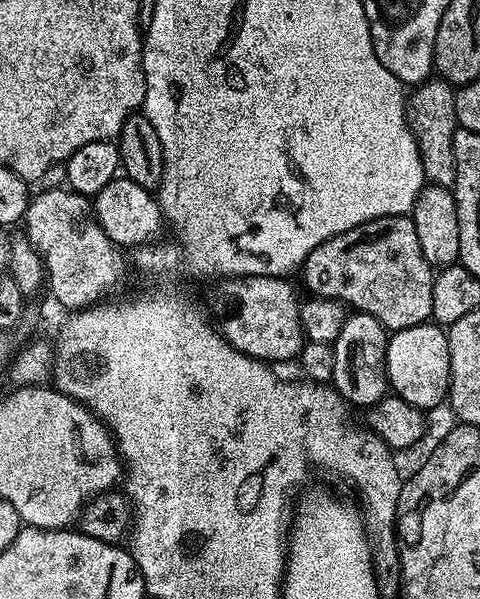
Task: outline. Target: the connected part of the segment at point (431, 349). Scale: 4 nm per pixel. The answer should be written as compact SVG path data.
M428 320L413 328L394 331L387 339L387 381L390 389L398 397L413 404L418 410L430 412L434 406L439 406L442 402L444 405L448 401L451 388L451 360L446 329L434 321Z

